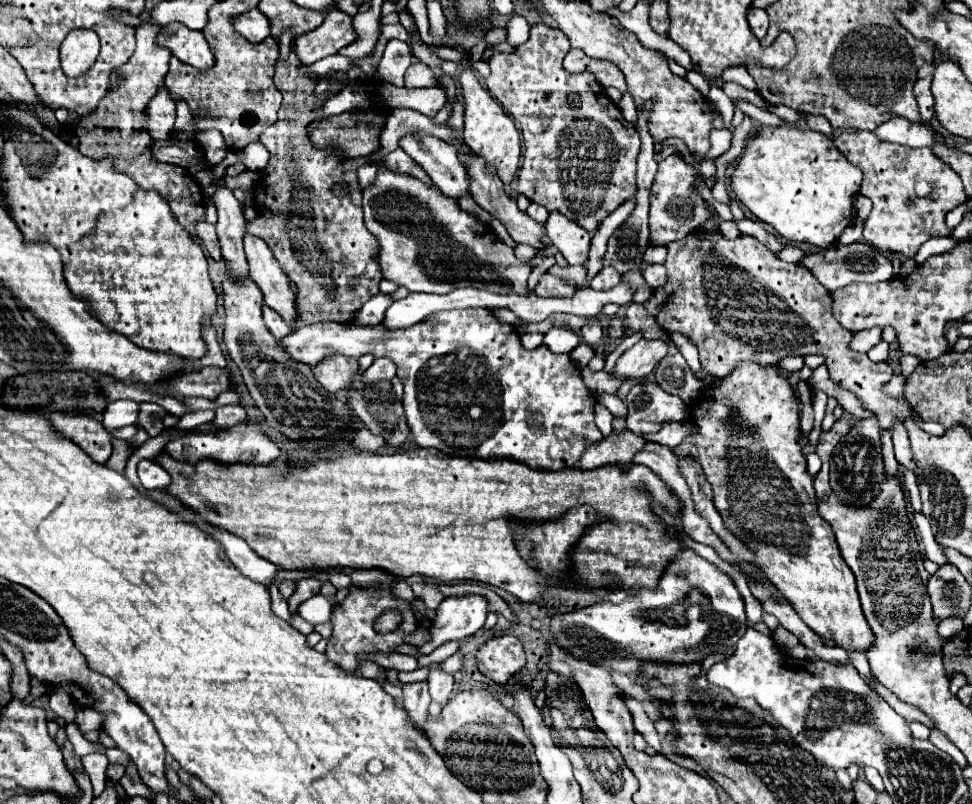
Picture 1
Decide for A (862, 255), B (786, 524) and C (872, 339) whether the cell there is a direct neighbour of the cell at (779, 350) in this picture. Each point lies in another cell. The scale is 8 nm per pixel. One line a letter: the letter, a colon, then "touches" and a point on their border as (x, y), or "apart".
A: touches (816, 277)
B: touches (750, 364)
C: touches (854, 349)

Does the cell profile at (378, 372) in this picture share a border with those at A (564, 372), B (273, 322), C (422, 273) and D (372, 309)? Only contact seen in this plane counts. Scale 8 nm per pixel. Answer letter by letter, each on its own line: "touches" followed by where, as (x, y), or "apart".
A: touches (388, 358)
B: apart
C: apart
D: apart

